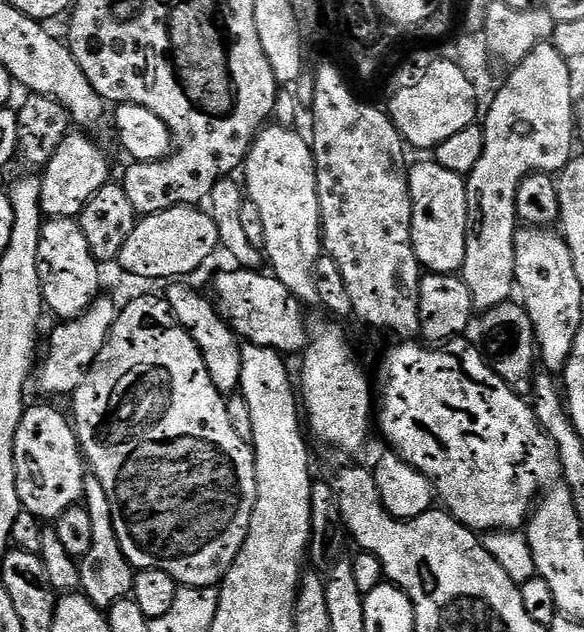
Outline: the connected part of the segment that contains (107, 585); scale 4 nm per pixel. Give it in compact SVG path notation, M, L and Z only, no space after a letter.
M93 473L85 476L85 511L91 516L91 549L87 556L79 560L81 571L81 590L102 612L107 612L116 602L130 597L133 592L133 575L135 568L127 560L123 548L119 544L119 536L115 536L115 524L111 516L111 500L107 500L107 492L103 492L103 484Z

